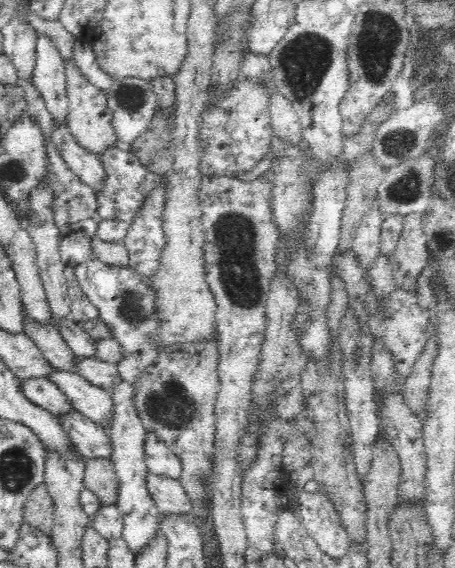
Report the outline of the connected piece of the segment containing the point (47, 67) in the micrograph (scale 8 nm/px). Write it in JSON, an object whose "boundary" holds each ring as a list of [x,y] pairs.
{"boundary":[[[39,33],[37,39],[36,65],[30,81],[43,96],[54,123],[67,124],[69,102],[64,60],[45,33]]]}

